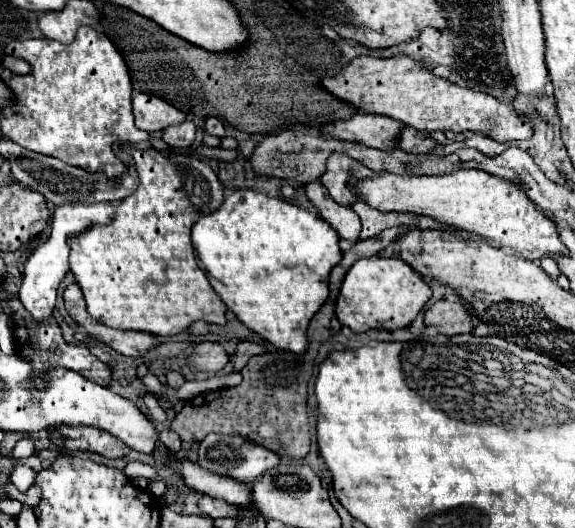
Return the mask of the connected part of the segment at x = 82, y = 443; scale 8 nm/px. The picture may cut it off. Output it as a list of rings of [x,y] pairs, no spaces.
[[[55,427],[51,429],[51,437],[57,447],[61,449],[85,449],[85,451],[97,451],[109,459],[123,457],[123,453],[129,453],[131,449],[113,437],[111,433],[105,433],[97,427]]]

